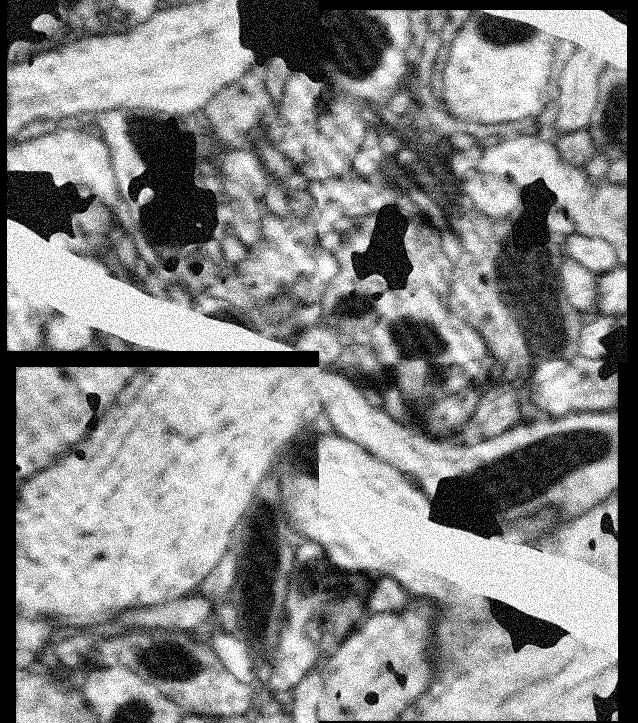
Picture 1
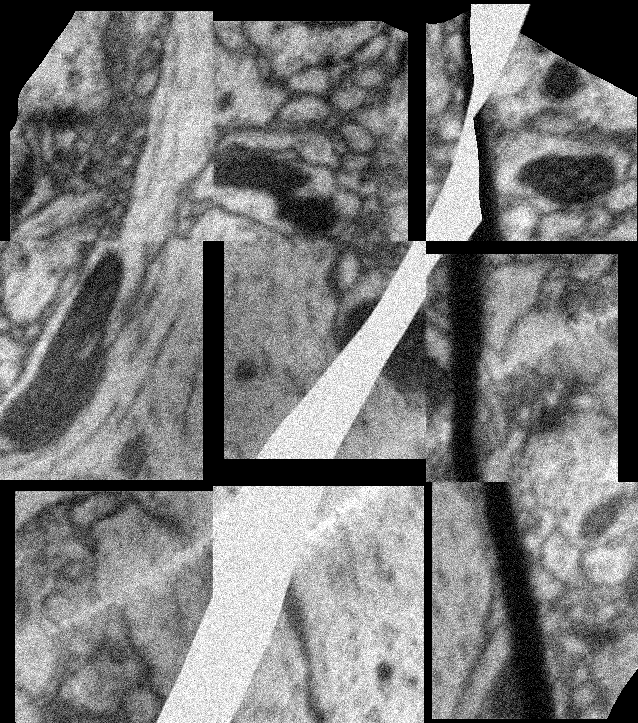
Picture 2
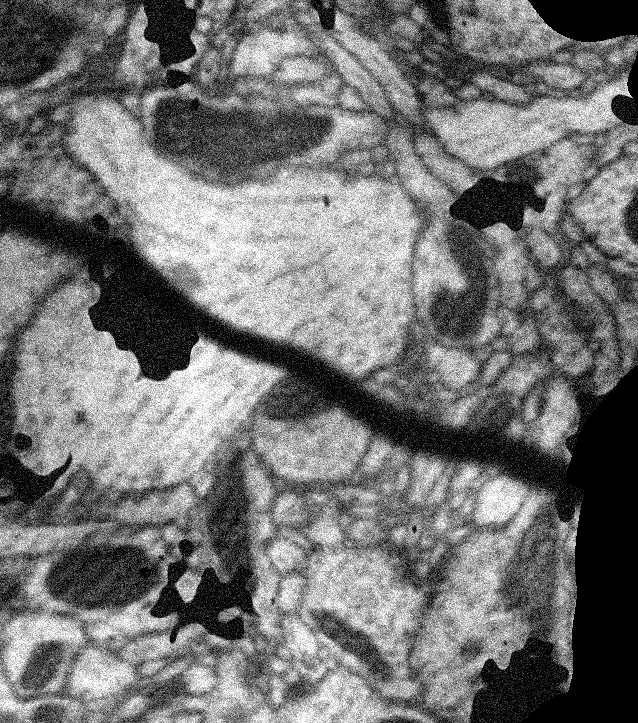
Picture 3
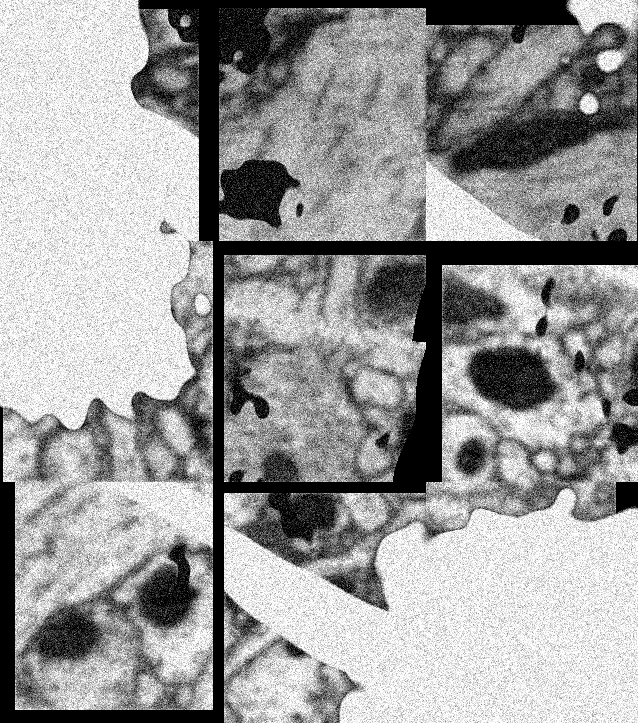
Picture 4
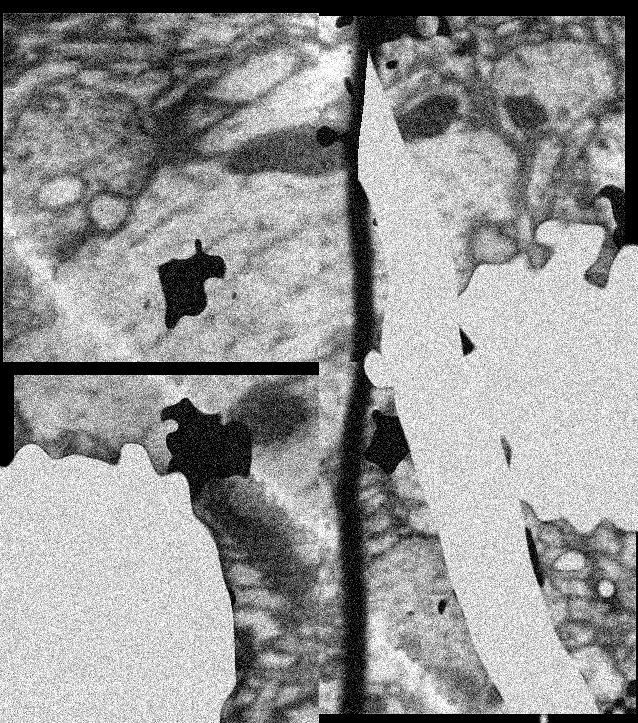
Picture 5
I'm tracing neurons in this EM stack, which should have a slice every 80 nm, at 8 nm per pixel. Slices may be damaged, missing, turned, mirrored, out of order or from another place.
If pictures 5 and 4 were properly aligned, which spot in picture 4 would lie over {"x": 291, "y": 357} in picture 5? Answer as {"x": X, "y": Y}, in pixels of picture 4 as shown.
{"x": 92, "y": 581}

